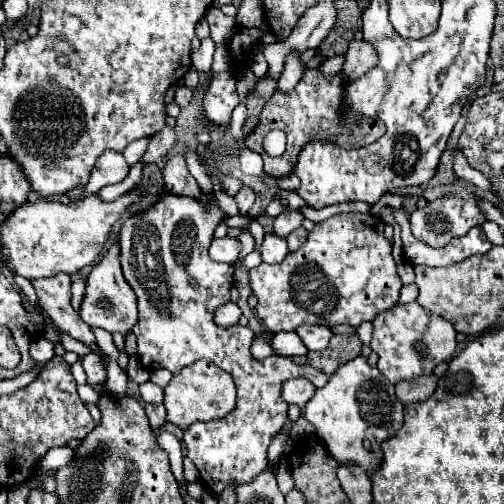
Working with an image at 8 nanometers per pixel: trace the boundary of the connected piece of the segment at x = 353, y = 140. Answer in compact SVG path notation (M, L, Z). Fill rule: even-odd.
M305 69L301 81L291 93L275 93L269 103L261 111L261 121L257 129L247 137L247 147L251 151L257 151L263 155L265 161L265 173L271 177L285 177L293 171L293 165L297 161L297 155L301 147L309 141L321 139L335 143L343 149L357 149L363 145L369 145L377 141L385 133L385 123L379 123L379 119L363 119L359 125L351 125L339 115L339 105L341 105L341 95L343 95L343 77L341 73L333 77L323 77L317 69ZM271 129L281 129L287 133L287 151L281 157L269 157L263 151L263 137Z

